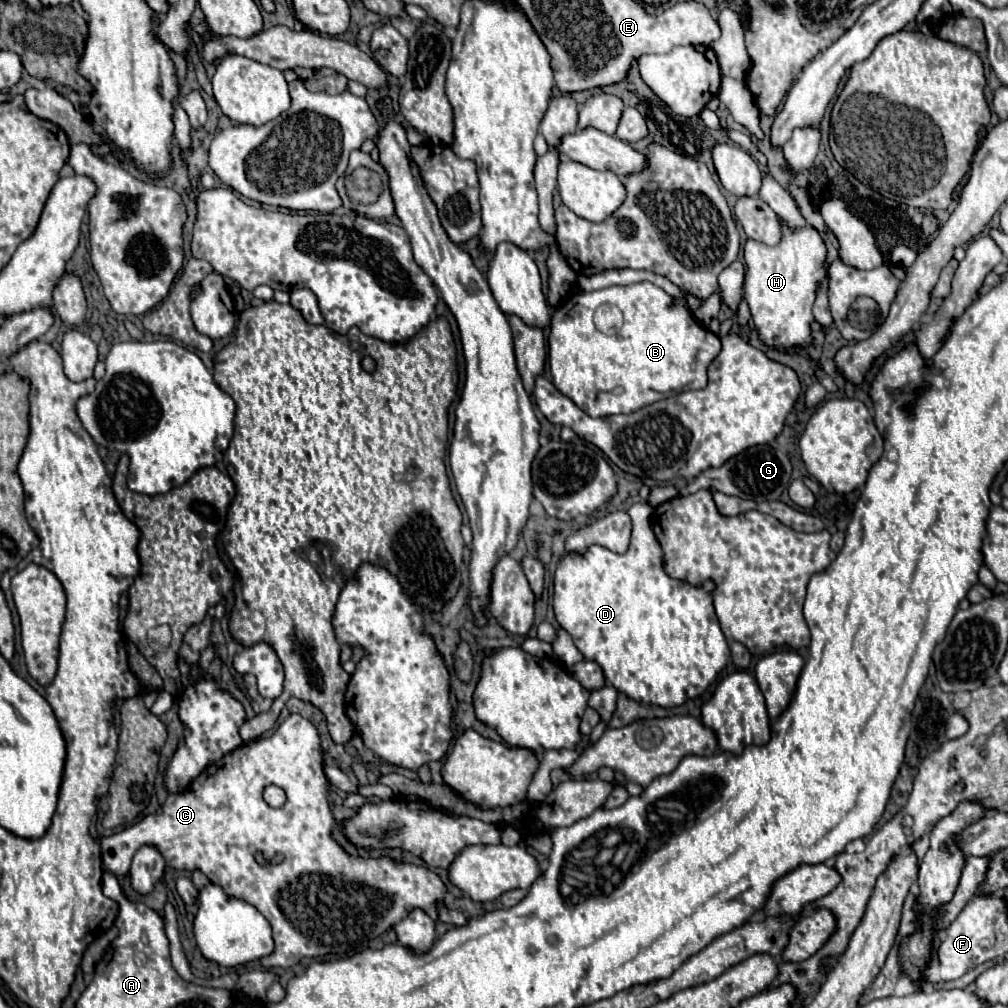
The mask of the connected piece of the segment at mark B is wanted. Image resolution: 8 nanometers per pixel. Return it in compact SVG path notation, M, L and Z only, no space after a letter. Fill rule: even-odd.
M639 282L631 286L611 286L593 292L573 292L565 298L553 314L549 332L549 366L555 388L571 398L589 416L609 416L635 412L653 402L649 390L659 394L673 394L683 390L699 390L707 386L707 366L719 354L719 338L695 322L693 314L687 310L683 298L673 298L665 290L651 282ZM601 304L615 304L621 308L625 322L615 336L599 332L593 324L593 312Z

